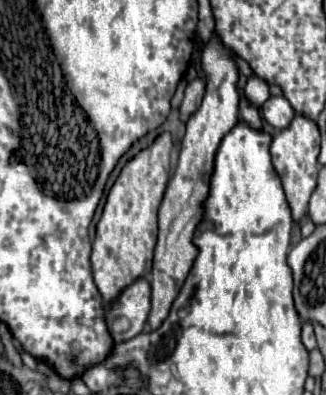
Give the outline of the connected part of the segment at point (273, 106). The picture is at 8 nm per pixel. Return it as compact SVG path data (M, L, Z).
M270 97L262 105L262 115L274 127L274 131L282 131L292 123L296 111L292 109L292 105L286 97Z

